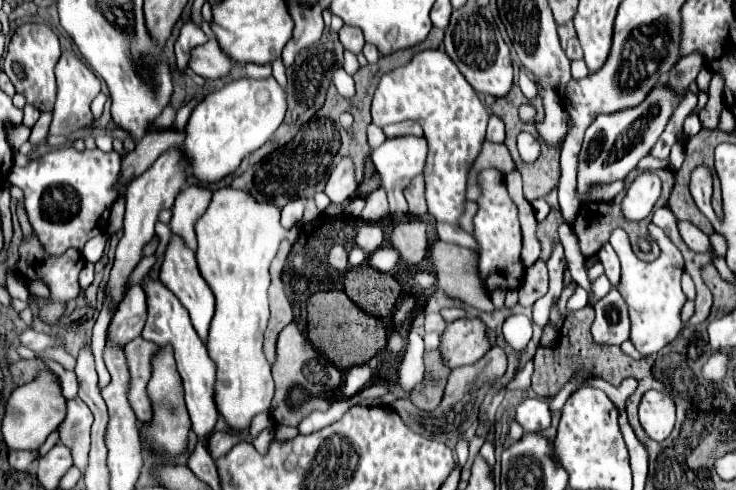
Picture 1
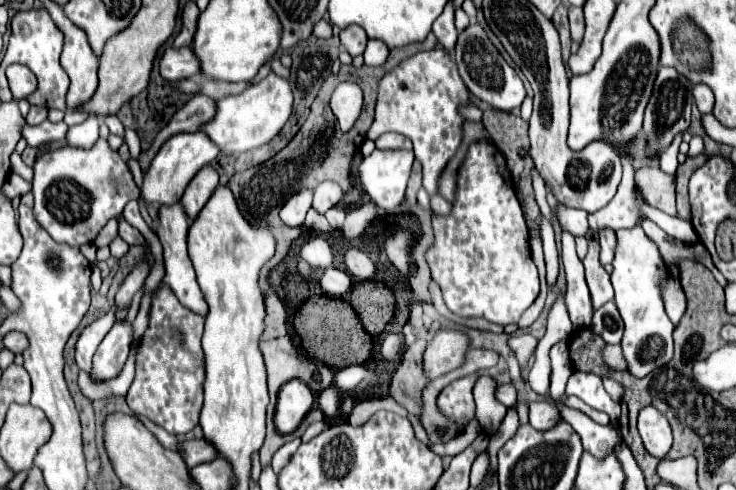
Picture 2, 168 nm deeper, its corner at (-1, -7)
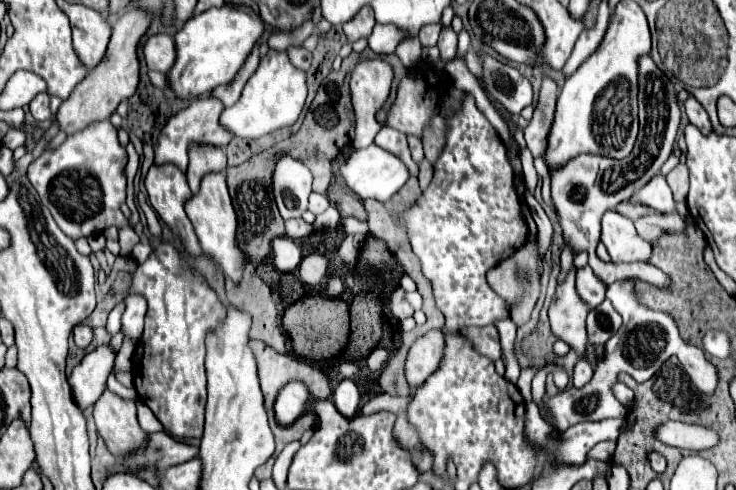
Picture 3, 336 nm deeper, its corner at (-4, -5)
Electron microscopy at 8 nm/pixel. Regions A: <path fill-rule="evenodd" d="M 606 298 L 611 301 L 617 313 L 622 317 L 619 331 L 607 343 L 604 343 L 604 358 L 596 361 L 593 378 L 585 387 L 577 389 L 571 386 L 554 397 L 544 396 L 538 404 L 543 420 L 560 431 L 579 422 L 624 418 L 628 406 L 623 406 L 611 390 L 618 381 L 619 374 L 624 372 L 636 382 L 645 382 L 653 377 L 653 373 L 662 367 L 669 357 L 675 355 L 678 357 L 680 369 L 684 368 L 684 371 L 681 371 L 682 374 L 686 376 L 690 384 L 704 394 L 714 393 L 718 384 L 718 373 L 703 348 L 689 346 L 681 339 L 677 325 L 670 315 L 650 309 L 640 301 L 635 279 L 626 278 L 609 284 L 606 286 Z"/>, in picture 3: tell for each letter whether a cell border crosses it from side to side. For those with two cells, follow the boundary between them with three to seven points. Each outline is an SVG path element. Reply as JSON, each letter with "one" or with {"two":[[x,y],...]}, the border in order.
{"A":"one"}

